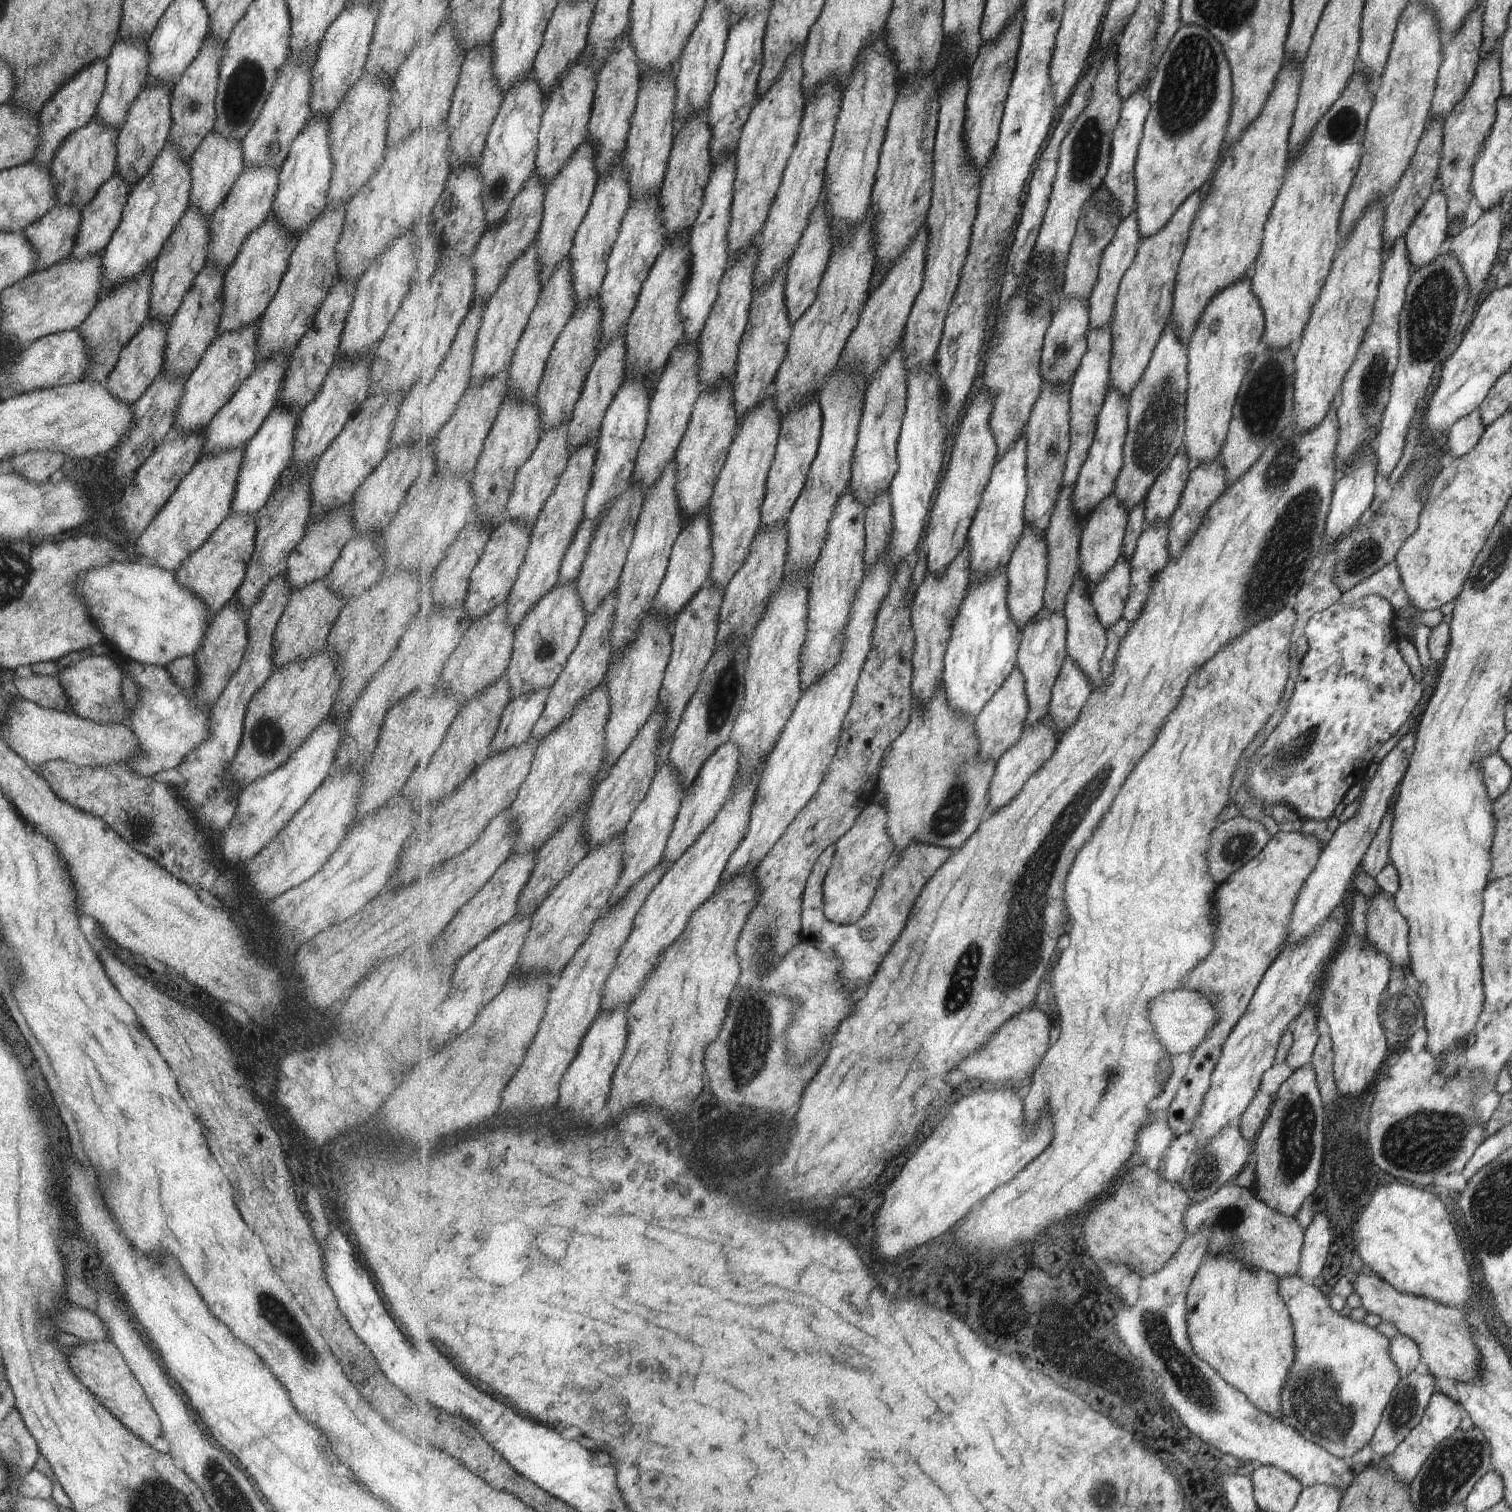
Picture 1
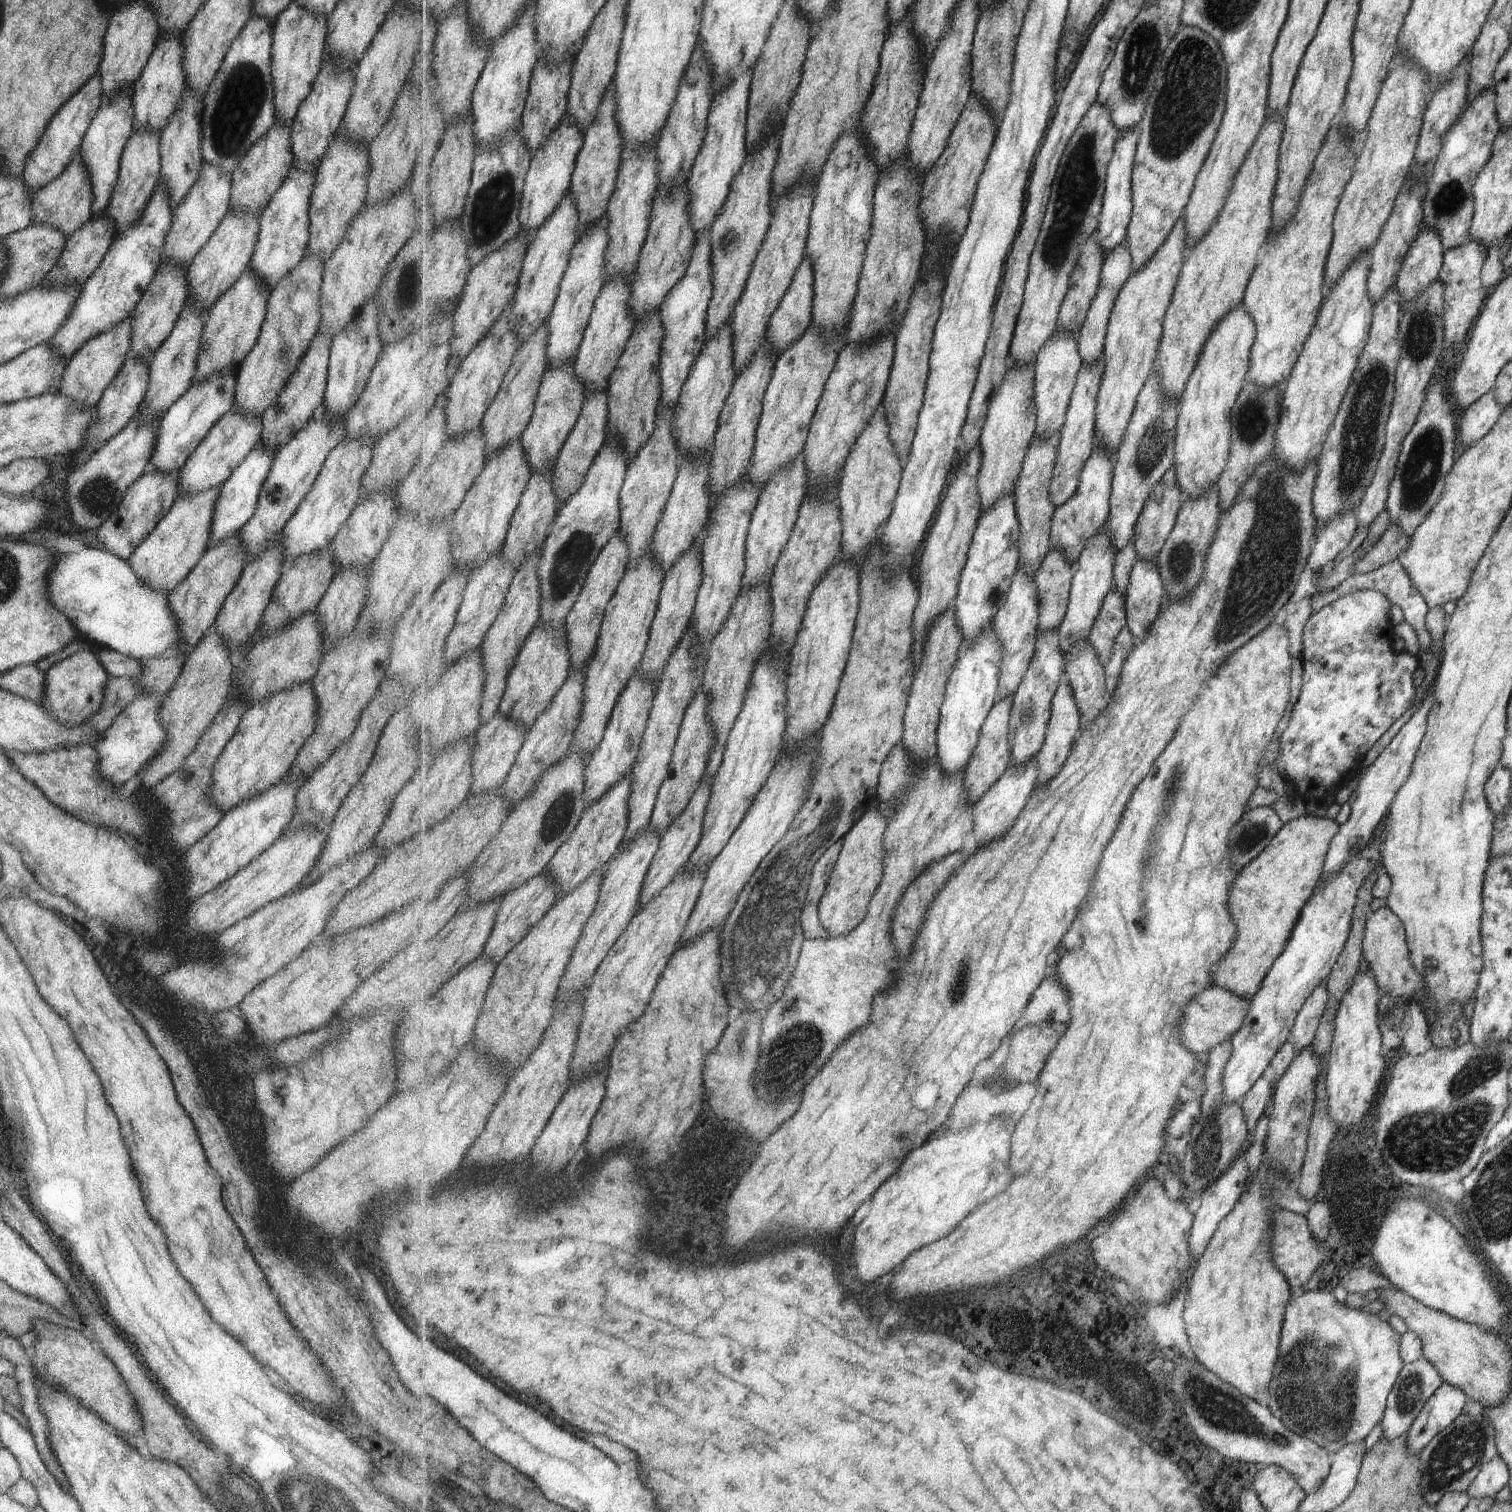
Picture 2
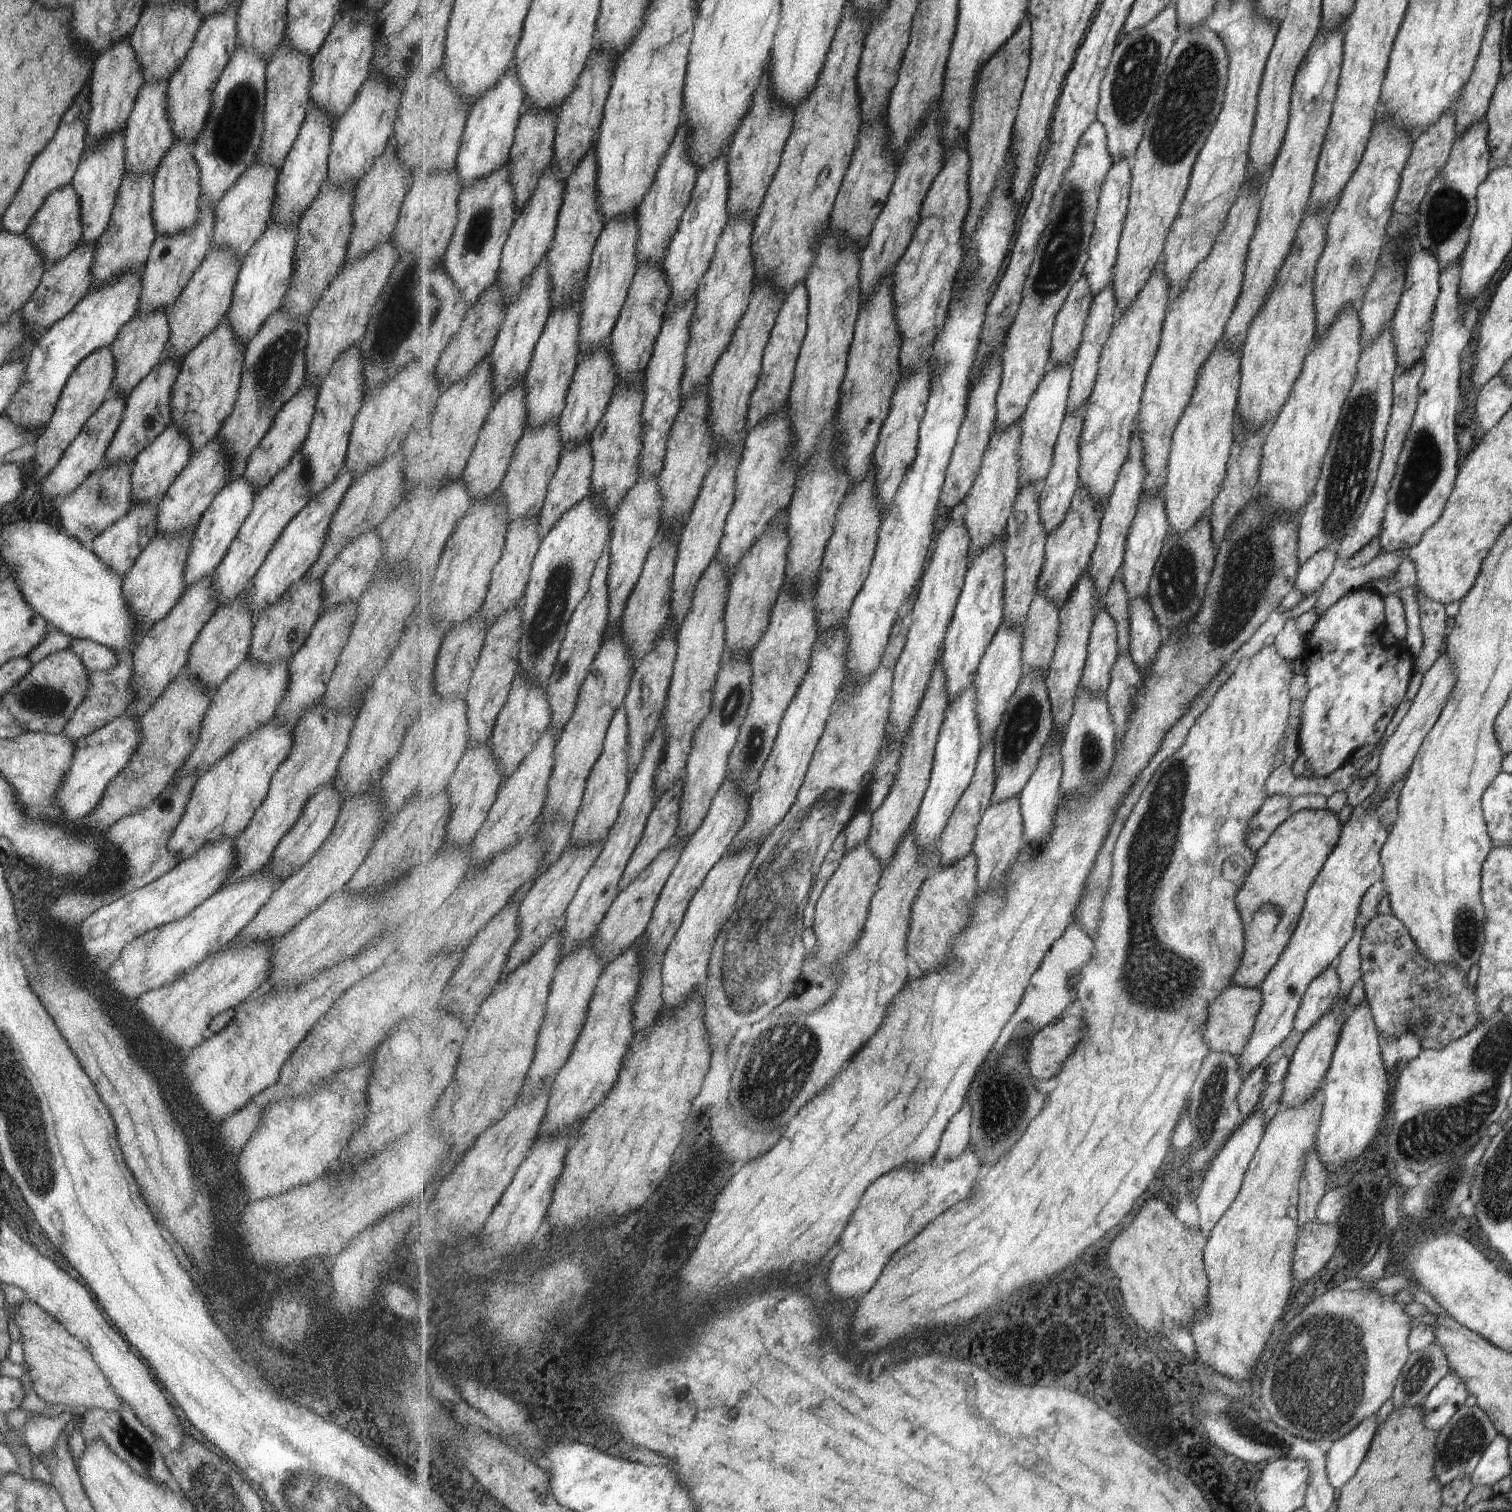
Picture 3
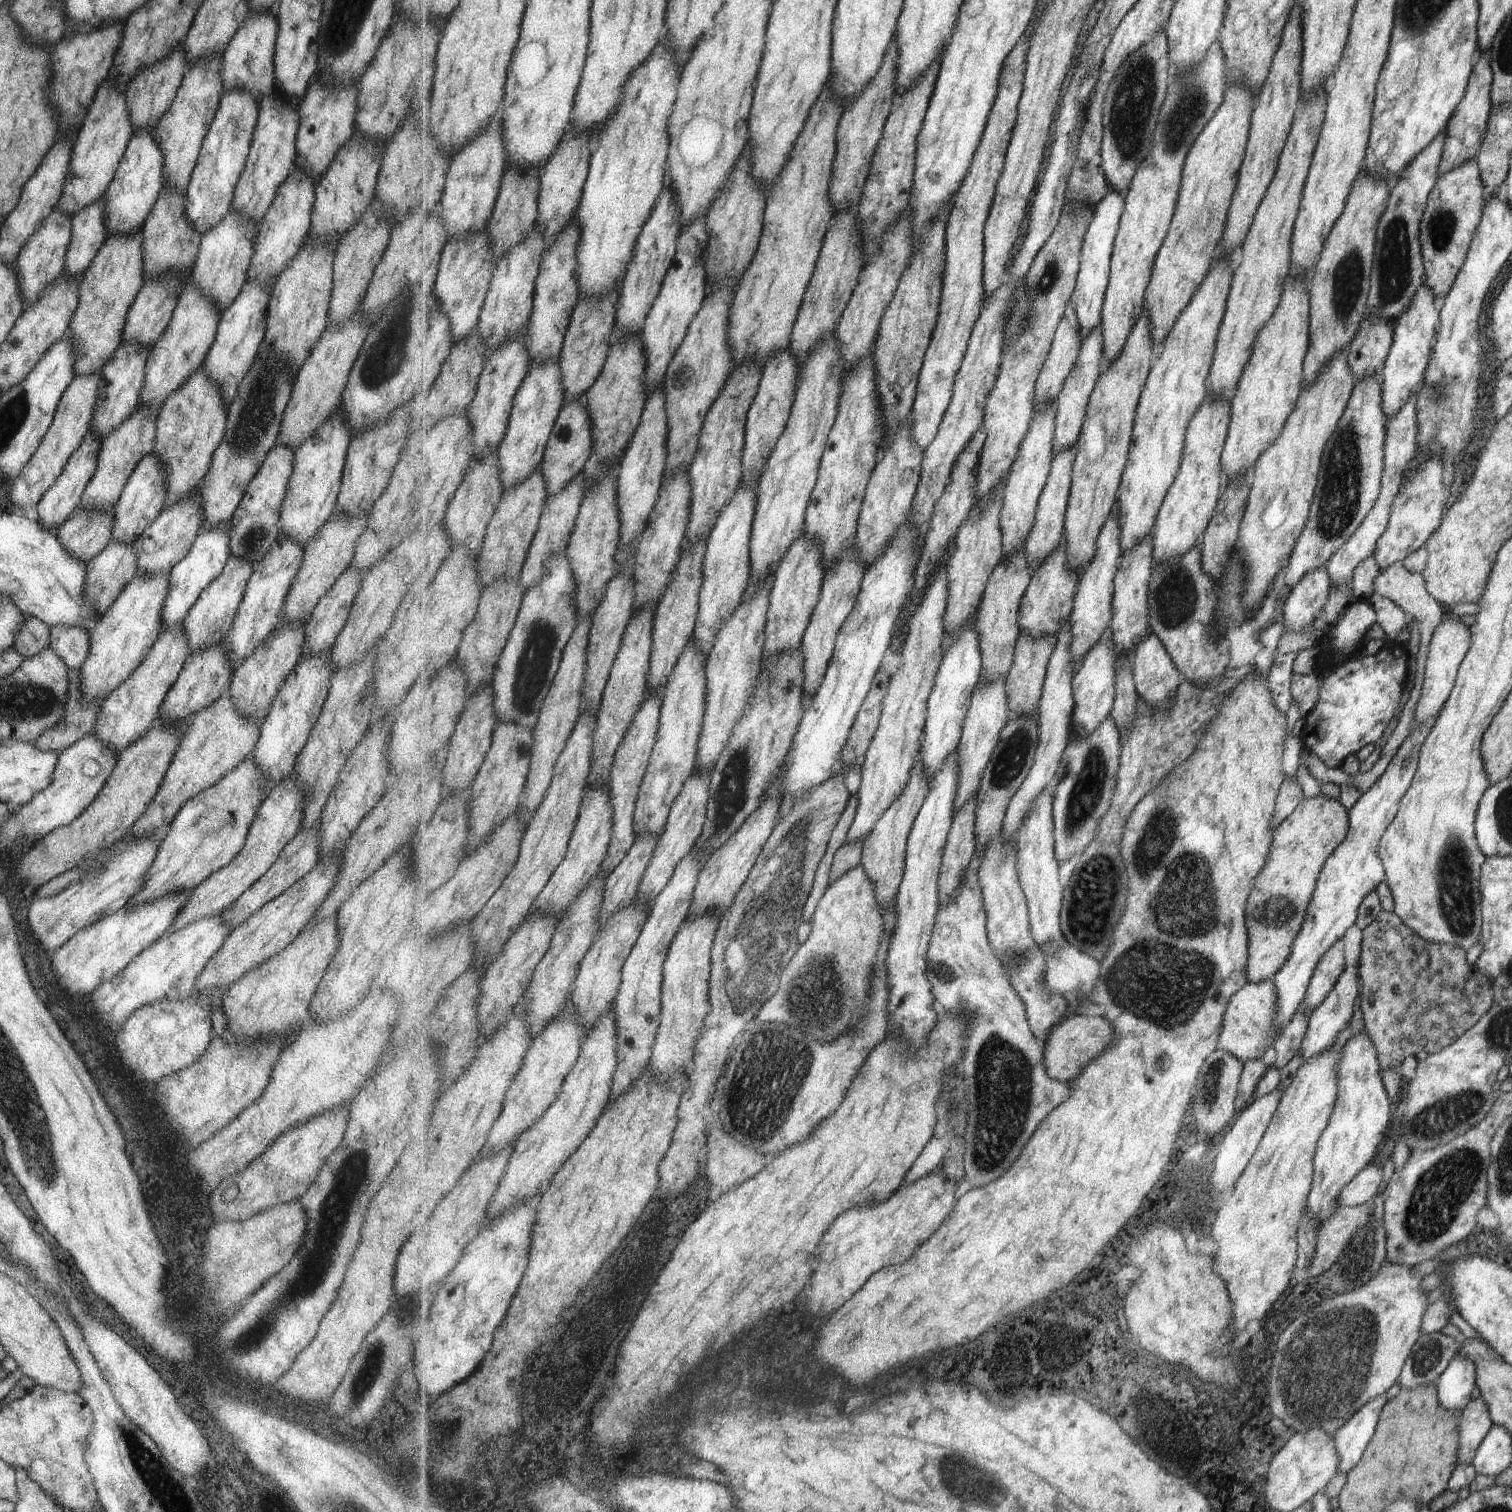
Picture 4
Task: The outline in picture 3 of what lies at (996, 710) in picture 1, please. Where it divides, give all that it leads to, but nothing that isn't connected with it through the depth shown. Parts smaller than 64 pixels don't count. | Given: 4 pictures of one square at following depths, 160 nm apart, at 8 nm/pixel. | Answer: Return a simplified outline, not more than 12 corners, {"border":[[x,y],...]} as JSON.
{"border":[[995,735],[981,749],[938,850],[949,867],[972,854],[995,790]]}

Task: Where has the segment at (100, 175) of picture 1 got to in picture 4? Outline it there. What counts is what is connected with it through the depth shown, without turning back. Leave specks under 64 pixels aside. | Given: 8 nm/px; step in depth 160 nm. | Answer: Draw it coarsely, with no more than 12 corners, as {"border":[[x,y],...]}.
{"border":[[54,208],[14,262],[24,308],[63,274],[70,218]]}

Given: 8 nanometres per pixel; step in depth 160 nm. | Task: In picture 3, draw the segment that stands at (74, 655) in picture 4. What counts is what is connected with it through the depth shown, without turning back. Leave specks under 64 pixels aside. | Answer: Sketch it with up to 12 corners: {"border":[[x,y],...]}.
{"border":[[72,638],[69,650],[87,671],[102,671],[119,661],[110,648]]}

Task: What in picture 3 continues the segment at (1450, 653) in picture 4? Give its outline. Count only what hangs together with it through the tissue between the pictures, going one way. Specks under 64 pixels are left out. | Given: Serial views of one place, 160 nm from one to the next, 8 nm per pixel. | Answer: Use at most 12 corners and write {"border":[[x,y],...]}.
{"border":[[1441,650],[1396,730],[1380,749],[1376,797],[1406,774],[1452,691]]}

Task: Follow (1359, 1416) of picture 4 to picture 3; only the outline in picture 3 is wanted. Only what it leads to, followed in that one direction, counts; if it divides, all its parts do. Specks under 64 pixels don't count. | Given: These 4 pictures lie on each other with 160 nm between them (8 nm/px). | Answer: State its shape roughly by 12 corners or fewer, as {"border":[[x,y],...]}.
{"border":[[1365,1417],[1326,1453],[1326,1479],[1341,1488],[1357,1470],[1376,1431]]}

